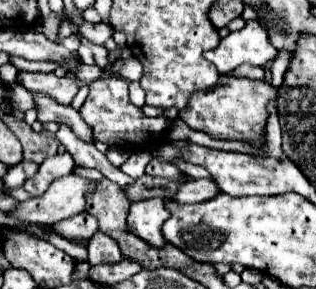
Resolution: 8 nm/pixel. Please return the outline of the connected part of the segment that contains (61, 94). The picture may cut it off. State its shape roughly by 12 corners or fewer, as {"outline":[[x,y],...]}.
{"outline":[[20,72],[18,84],[70,106],[78,80]]}

